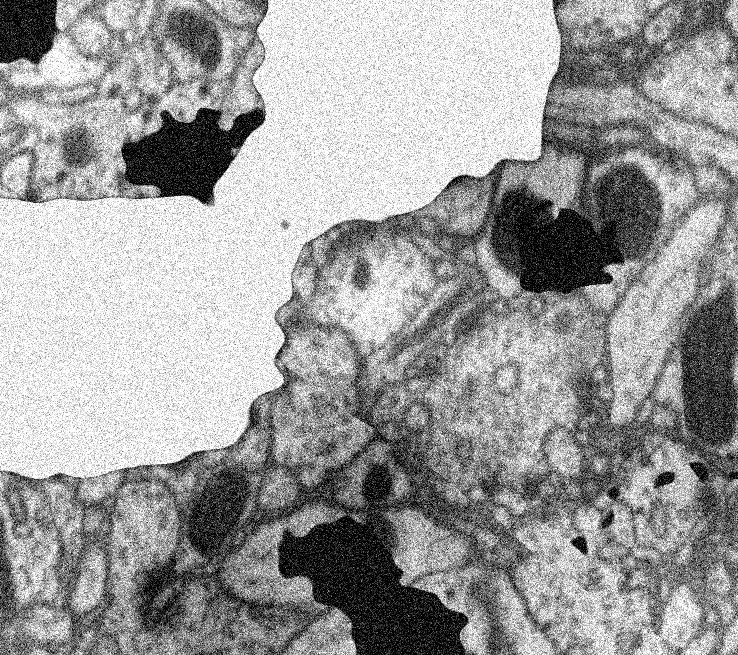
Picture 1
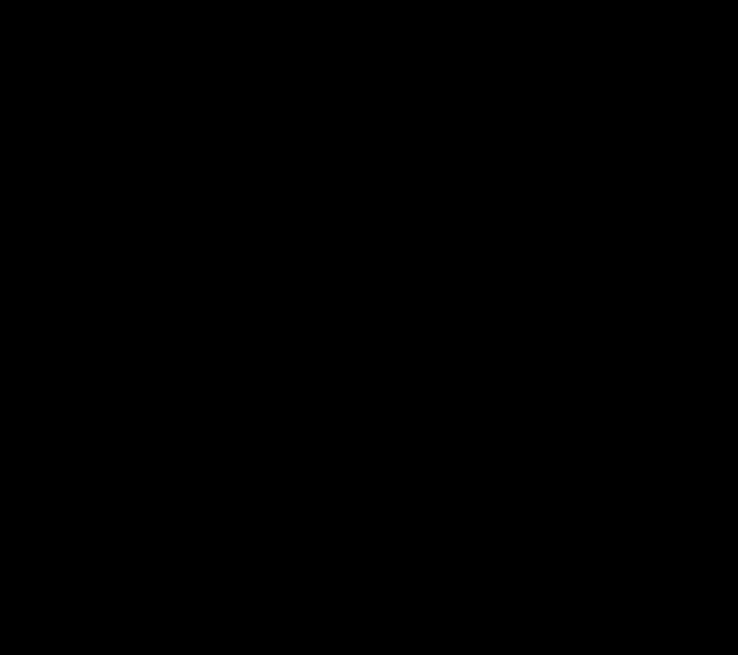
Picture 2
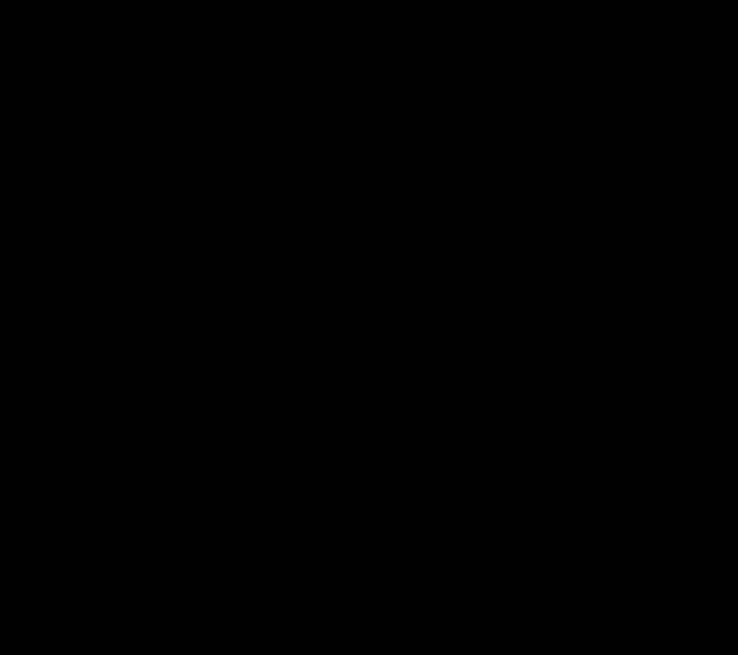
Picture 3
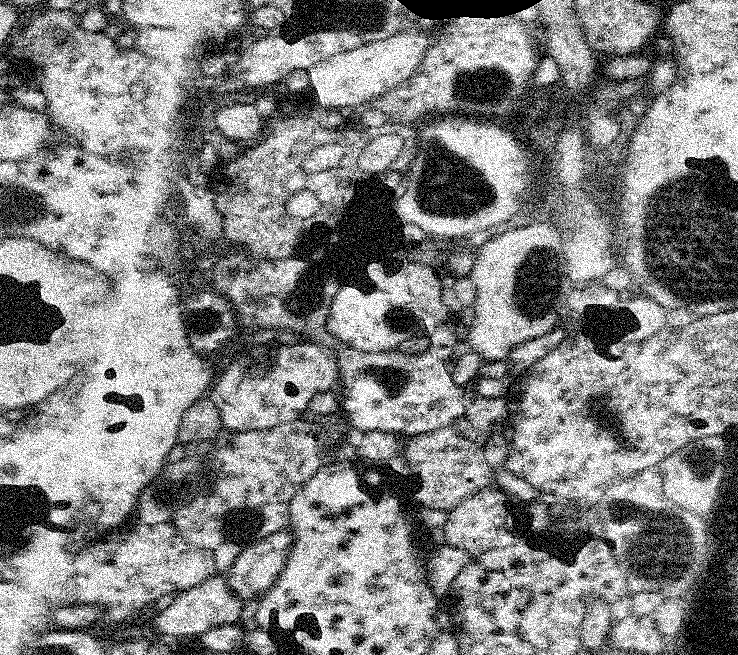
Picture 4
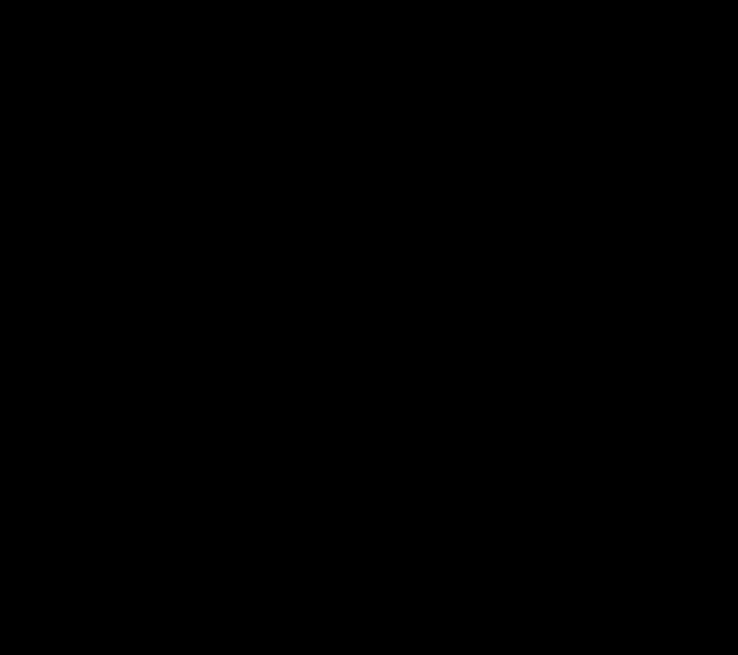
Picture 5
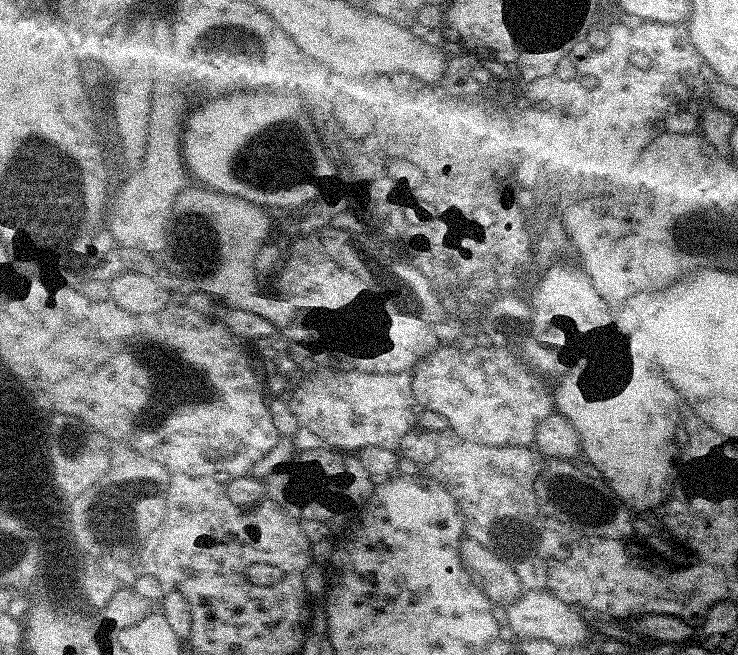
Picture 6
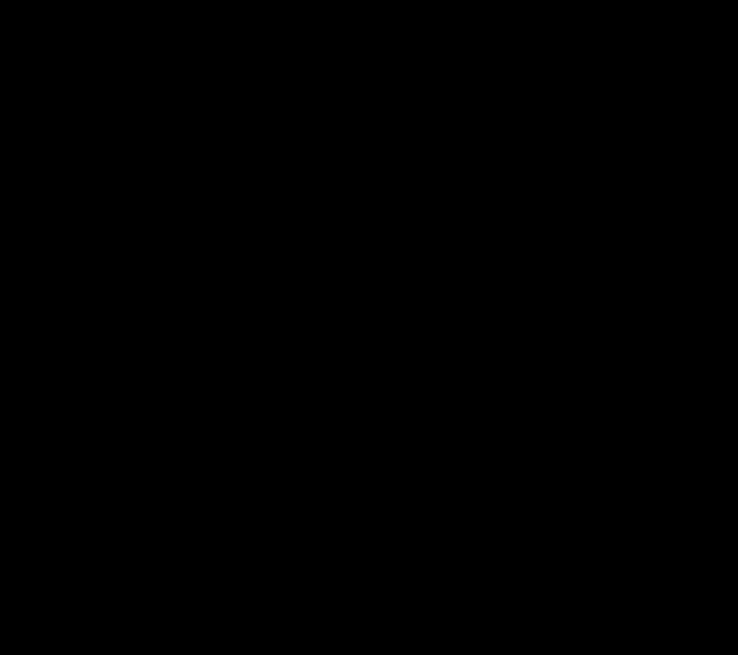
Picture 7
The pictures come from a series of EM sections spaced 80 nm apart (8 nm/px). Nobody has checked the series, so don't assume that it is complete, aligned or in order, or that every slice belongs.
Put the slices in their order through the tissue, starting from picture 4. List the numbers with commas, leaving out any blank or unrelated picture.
4, 6, 1

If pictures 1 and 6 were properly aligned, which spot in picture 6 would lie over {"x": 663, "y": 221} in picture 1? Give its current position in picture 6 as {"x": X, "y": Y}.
{"x": 234, "y": 16}

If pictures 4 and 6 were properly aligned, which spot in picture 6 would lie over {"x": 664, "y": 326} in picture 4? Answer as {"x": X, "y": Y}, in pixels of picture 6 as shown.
{"x": 109, "y": 304}

